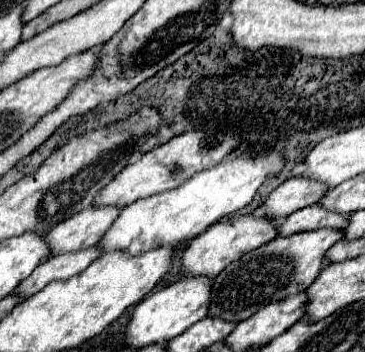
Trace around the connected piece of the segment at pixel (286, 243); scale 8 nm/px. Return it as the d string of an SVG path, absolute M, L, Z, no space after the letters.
M319 228L283 238L279 236L269 244L247 252L243 258L231 262L219 276L215 276L209 316L221 316L223 320L241 322L271 302L307 290L325 268L327 250L341 238L343 230Z

